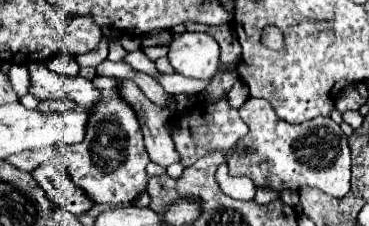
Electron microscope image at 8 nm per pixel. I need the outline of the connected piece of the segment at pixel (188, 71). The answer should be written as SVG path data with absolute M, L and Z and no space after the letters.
M182 33L170 41L168 59L176 73L184 77L210 79L216 75L220 47L208 33Z

